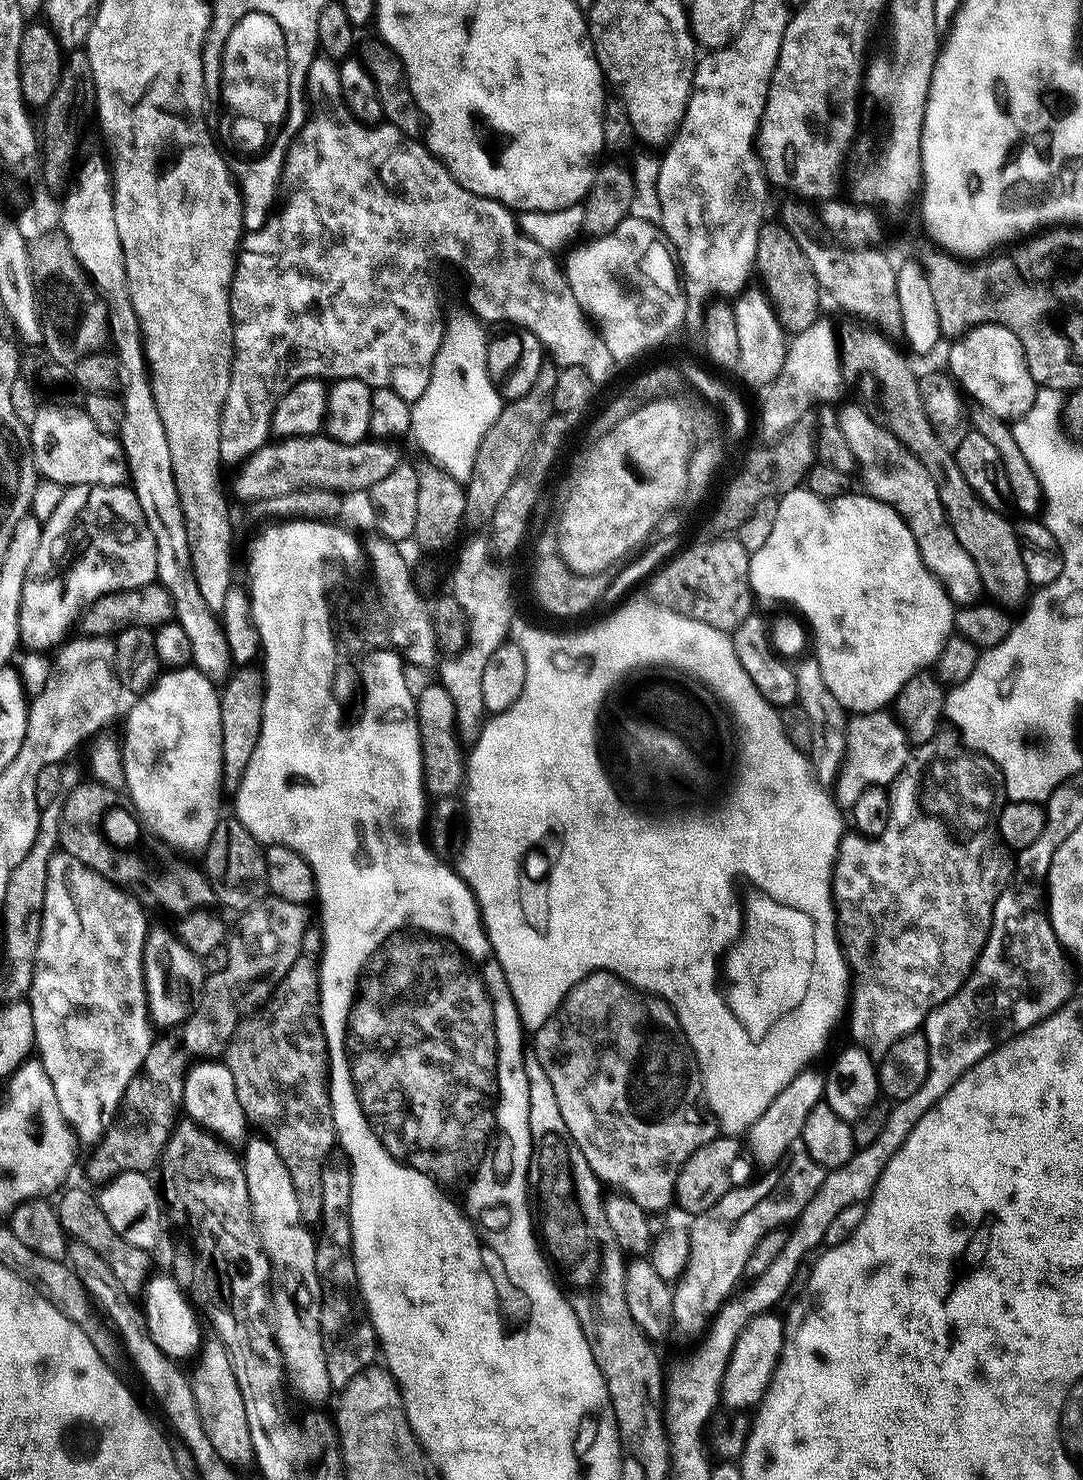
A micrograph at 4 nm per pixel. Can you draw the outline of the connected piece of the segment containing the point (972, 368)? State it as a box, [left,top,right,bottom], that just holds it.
[956,324,1038,417]

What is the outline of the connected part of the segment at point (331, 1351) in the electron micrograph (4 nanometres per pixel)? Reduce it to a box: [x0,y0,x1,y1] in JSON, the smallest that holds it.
[316,1254,377,1390]

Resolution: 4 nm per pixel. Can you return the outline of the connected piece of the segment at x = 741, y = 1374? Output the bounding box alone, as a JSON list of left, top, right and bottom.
[720,1311,786,1410]

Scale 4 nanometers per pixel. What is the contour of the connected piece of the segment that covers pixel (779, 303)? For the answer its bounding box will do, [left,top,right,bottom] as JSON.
[755,226,822,334]

